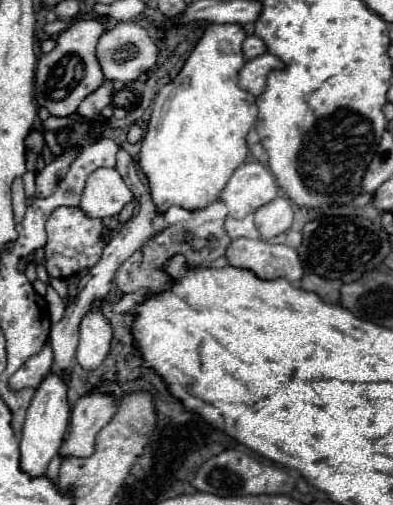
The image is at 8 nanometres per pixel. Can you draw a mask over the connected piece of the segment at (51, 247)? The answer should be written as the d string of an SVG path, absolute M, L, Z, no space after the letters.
M75 206L57 208L47 220L47 244L45 244L45 270L49 278L71 278L93 268L101 260L103 248L103 220L91 218Z

